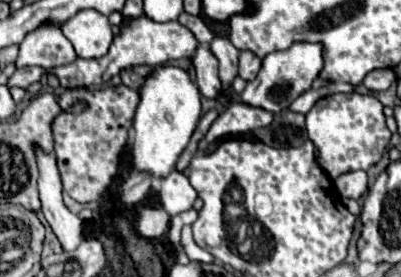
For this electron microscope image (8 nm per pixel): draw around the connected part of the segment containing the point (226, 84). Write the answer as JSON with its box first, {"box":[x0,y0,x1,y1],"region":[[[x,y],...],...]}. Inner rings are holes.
{"box":[209,38,239,108],"region":[[[215,38],[209,44],[211,52],[219,60],[219,78],[221,78],[221,94],[217,102],[223,108],[229,108],[231,104],[231,90],[233,90],[233,80],[237,76],[237,62],[239,62],[239,50],[225,38]]]}

